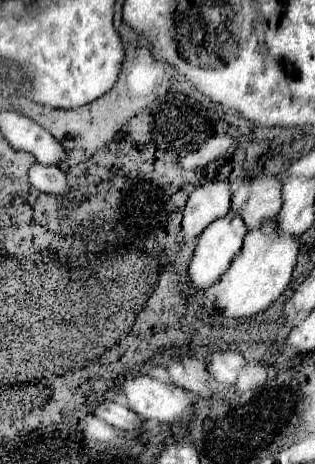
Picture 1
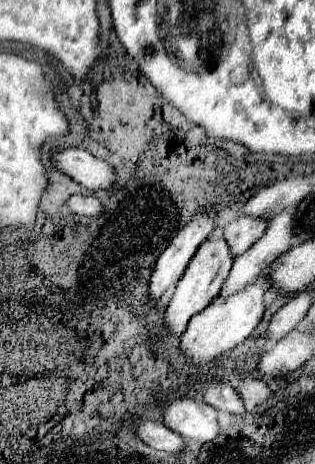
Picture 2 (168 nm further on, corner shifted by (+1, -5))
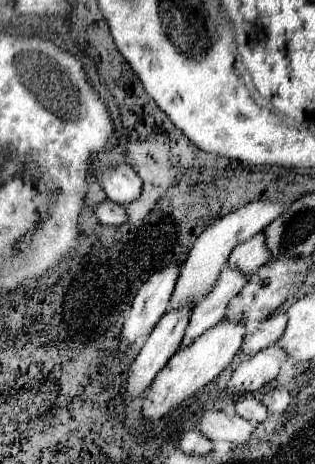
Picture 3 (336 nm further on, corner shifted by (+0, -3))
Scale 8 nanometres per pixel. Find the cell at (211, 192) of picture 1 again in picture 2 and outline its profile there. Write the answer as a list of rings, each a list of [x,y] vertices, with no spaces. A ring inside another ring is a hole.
[[[197,213],[171,241],[171,245],[159,255],[157,265],[149,277],[149,305],[157,305],[171,289],[177,285],[181,275],[185,273],[191,257],[199,249],[199,245],[211,235],[215,229],[215,219],[203,213]]]

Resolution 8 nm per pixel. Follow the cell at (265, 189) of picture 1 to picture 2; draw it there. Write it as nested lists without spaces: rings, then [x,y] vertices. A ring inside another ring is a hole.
[[[241,215],[223,229],[223,237],[229,245],[229,251],[237,257],[245,253],[265,233],[265,229],[267,229],[267,223],[263,219]]]

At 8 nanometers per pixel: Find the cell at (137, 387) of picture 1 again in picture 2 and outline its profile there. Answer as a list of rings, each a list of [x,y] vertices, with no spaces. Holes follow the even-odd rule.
[[[171,401],[163,413],[163,423],[185,439],[201,439],[203,443],[207,443],[219,437],[217,411],[205,401]]]

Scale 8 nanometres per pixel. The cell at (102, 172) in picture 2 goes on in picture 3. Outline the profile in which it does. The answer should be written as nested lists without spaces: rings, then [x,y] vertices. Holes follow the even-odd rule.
[[[118,163],[114,167],[96,165],[94,171],[96,171],[96,181],[100,183],[110,201],[124,205],[140,195],[142,181],[128,163]]]

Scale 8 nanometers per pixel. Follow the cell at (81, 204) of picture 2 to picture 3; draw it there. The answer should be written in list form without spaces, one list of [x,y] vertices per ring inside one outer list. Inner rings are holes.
[[[110,199],[94,205],[94,215],[104,225],[120,225],[126,221],[126,213],[118,203],[112,203]]]

